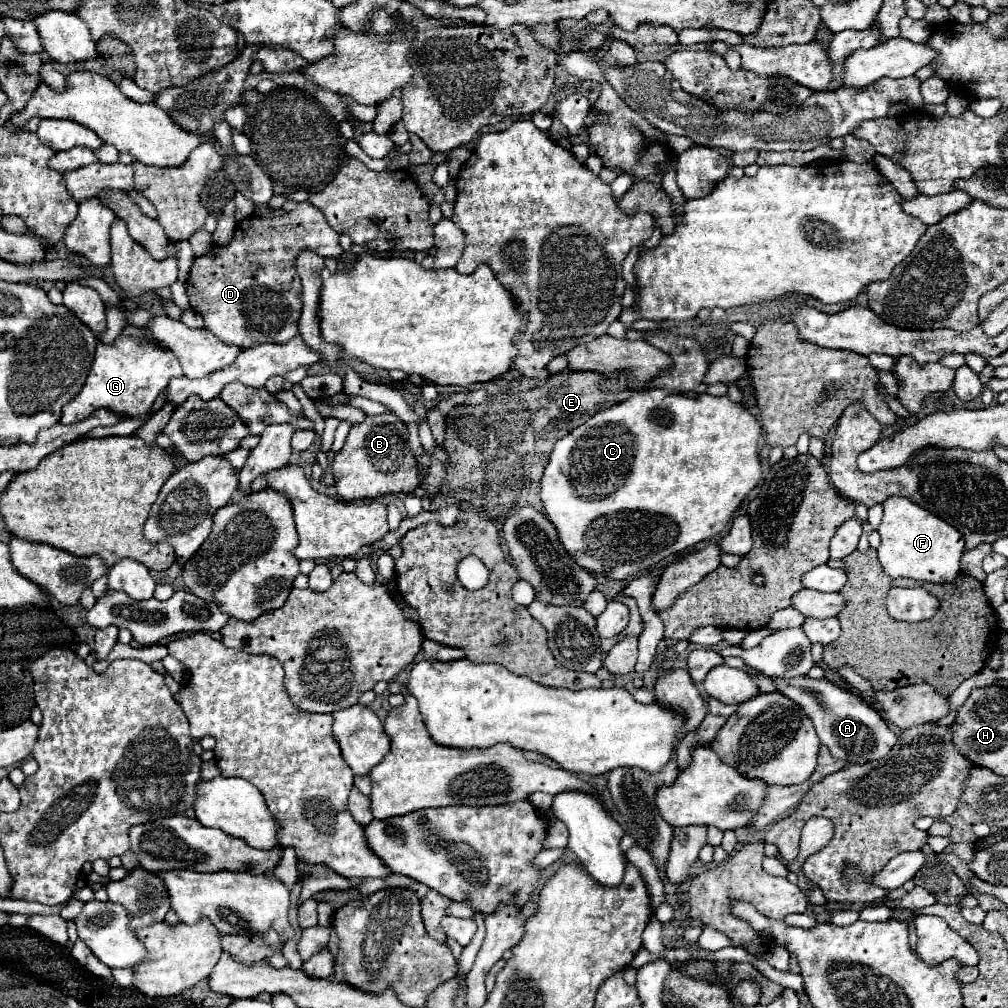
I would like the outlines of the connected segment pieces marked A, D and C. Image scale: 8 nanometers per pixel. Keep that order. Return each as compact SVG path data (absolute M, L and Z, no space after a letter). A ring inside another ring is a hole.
M809 677L797 679L775 679L773 681L783 695L793 699L807 717L815 723L817 735L823 745L829 747L835 759L845 759L847 763L867 763L883 759L899 741L899 737L889 729L889 725L879 717L879 713L865 705L853 693L833 685L831 681L815 681Z
M309 201L299 203L293 209L293 217L243 219L243 229L235 229L233 241L229 245L213 245L207 253L210 255L195 259L191 275L187 279L187 295L191 301L191 309L203 317L205 327L223 343L237 345L241 349L255 347L261 343L287 343L297 335L301 317L301 279L295 269L295 259L303 249L311 249L321 257L333 259L339 259L343 255L339 235L329 227L323 213Z
M647 389L647 391L633 391L631 397L623 403L617 403L613 407L607 407L593 415L589 421L585 421L581 427L573 429L569 435L559 439L551 451L549 463L541 477L541 491L539 497L543 501L545 517L553 523L557 529L557 537L565 551L575 559L579 567L593 575L605 575L609 579L629 579L637 577L643 571L665 563L679 555L681 551L695 547L697 543L709 541L715 535L723 533L727 525L733 519L735 509L741 505L745 495L757 485L761 475L761 461L757 453L761 437L761 425L757 419L741 405L733 403L729 397L711 397L707 393L693 395L693 393L669 393L665 389Z

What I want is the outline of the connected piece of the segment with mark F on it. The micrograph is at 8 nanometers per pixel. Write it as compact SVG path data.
M889 499L883 503L885 513L879 525L881 545L877 547L879 561L889 577L909 577L927 583L953 583L961 571L963 539L961 533L937 515L915 505L911 499Z

